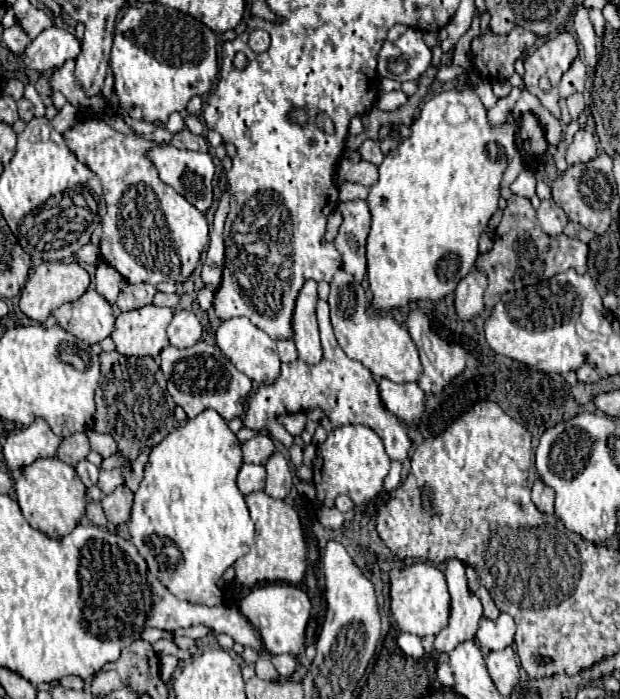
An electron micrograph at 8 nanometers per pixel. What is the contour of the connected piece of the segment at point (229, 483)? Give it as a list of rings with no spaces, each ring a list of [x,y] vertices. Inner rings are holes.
[[[204,410],[194,420],[188,420],[186,426],[172,430],[150,452],[144,478],[134,494],[128,534],[138,554],[146,560],[148,570],[176,598],[202,606],[220,604],[222,592],[218,590],[216,582],[240,556],[246,554],[248,544],[254,542],[254,522],[250,520],[244,496],[236,486],[240,466],[242,450],[238,438],[230,432],[226,420],[214,410]]]

